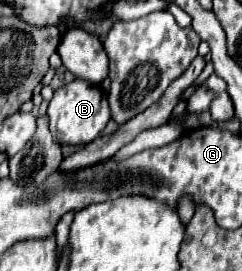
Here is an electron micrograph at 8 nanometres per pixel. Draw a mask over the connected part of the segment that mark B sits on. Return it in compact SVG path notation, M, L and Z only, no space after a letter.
M79 79L71 81L55 91L55 95L49 103L47 115L51 121L53 139L61 145L87 145L87 143L91 143L93 139L97 139L101 135L107 121L111 119L105 93L99 87L91 87L89 83L79 81Z

